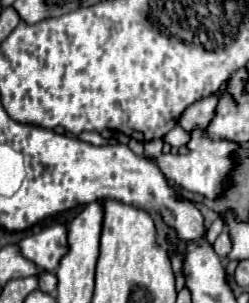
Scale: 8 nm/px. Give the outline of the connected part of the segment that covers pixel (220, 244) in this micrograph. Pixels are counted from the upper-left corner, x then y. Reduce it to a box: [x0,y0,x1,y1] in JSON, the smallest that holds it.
[213,231,232,258]

